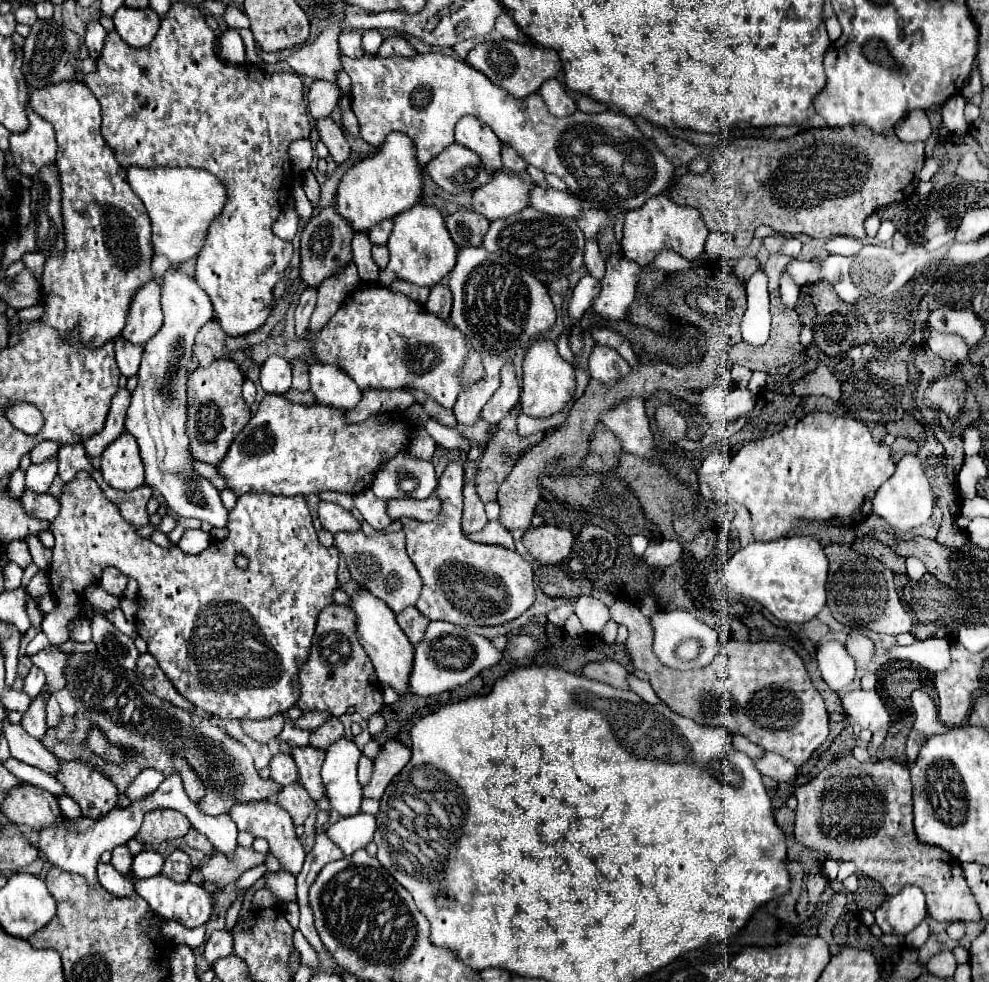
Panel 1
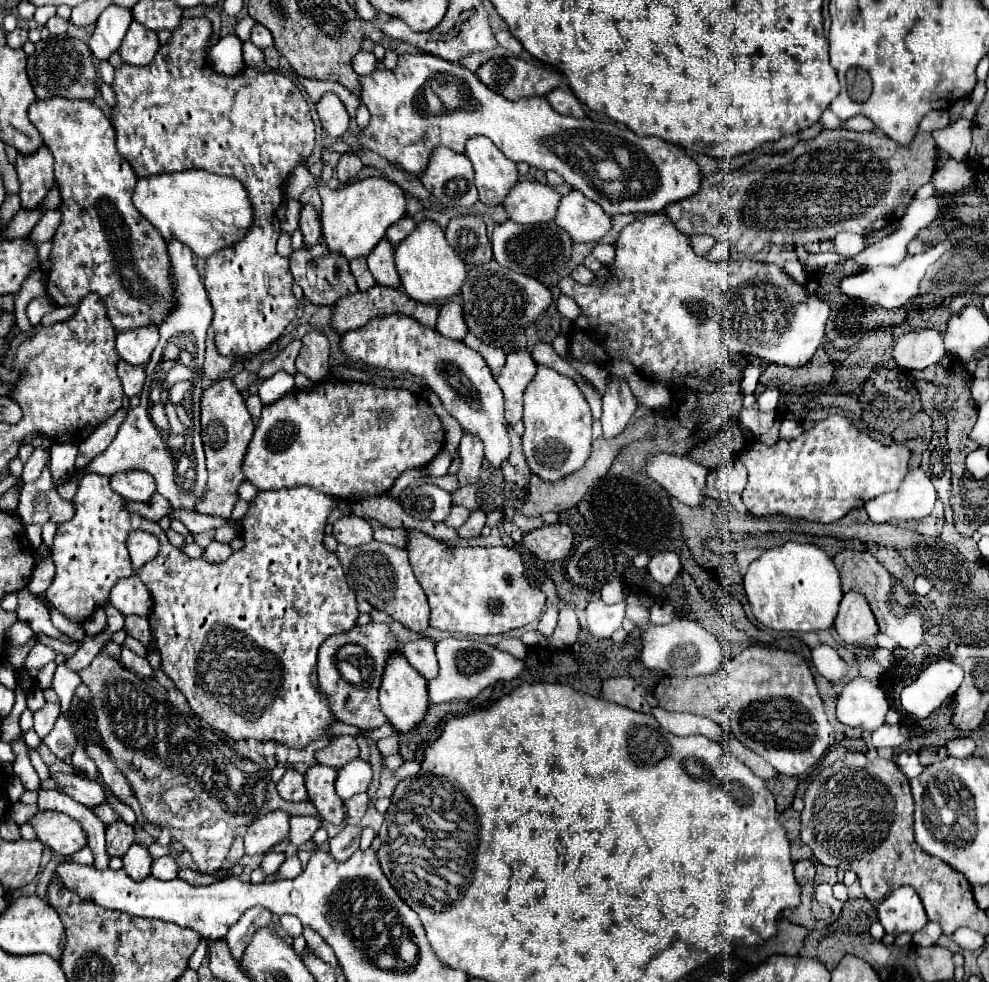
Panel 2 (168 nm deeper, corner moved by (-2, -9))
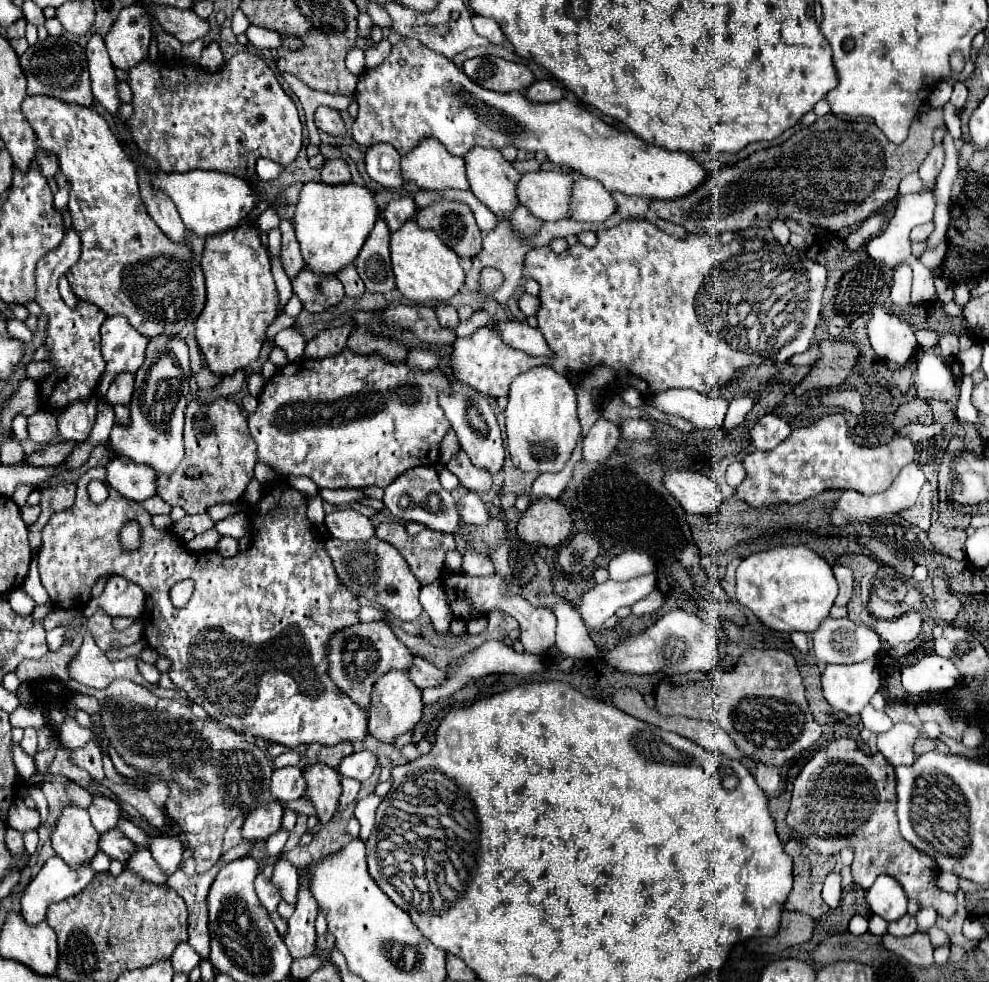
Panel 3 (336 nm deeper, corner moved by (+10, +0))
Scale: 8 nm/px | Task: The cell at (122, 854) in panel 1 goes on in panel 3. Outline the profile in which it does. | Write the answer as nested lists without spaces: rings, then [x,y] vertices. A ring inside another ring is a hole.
[[[136,848],[136,852],[132,854],[132,858],[126,862],[126,868],[136,872],[138,876],[142,876],[148,882],[154,884],[166,884],[166,874],[162,874],[162,868],[158,866],[158,862],[154,862],[152,854],[146,848]]]

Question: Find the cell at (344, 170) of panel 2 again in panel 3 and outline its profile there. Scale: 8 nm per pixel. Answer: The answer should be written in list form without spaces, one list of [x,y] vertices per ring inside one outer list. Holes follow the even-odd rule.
[[[326,160],[322,166],[322,182],[330,186],[340,186],[350,182],[350,170],[344,160]]]

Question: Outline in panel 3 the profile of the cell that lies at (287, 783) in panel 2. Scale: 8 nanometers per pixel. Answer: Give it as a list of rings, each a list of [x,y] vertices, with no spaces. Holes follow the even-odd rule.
[[[286,766],[274,770],[272,776],[272,796],[280,802],[298,800],[306,792],[306,780],[298,766]]]

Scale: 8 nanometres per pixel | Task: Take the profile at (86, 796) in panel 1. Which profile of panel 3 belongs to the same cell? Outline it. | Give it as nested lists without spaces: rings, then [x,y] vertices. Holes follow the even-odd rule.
[[[110,830],[106,834],[100,836],[100,848],[102,852],[106,852],[112,860],[120,860],[120,862],[128,862],[130,854],[134,852],[134,844],[120,832],[120,830]]]

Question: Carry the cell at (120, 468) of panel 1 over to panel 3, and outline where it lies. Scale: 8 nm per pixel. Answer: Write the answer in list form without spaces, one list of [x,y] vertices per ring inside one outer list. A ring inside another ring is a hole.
[[[114,458],[108,466],[108,484],[124,498],[144,502],[156,494],[156,472],[150,466],[138,466],[130,458]]]

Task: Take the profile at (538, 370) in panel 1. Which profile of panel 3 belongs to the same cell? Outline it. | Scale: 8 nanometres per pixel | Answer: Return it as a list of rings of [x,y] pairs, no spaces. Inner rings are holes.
[[[550,366],[532,368],[514,378],[504,410],[510,460],[522,472],[560,472],[580,438],[574,386]]]

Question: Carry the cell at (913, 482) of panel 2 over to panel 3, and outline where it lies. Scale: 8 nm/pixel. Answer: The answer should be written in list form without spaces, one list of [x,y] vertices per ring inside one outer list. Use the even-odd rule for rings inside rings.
[[[912,462],[908,466],[902,468],[902,472],[896,476],[896,480],[892,482],[892,486],[888,490],[884,490],[882,494],[874,494],[874,496],[864,496],[864,494],[858,494],[854,490],[848,490],[844,492],[838,500],[836,500],[836,506],[830,514],[830,522],[832,526],[836,528],[842,528],[842,526],[850,526],[850,524],[862,524],[866,520],[874,520],[874,518],[882,518],[882,516],[888,516],[888,514],[900,514],[902,510],[908,510],[916,504],[916,498],[920,494],[920,488],[922,484],[926,482],[922,470]]]

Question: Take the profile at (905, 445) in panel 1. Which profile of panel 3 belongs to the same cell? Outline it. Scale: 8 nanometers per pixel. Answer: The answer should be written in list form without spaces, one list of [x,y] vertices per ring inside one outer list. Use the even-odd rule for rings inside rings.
[[[912,423],[898,430],[900,436],[909,438],[917,447],[918,442],[925,440],[925,437],[932,437],[938,434],[940,426],[936,423],[923,425],[920,423]]]

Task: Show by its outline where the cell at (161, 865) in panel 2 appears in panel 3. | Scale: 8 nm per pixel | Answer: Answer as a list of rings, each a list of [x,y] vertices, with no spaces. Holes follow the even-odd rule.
[[[154,836],[150,842],[150,852],[154,856],[154,860],[158,862],[160,868],[170,876],[174,874],[174,870],[178,870],[180,862],[182,862],[182,852],[184,846],[178,840],[178,836]]]

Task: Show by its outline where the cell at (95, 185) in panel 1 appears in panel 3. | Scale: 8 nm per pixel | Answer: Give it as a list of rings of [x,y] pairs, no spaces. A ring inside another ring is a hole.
[[[26,96],[22,112],[34,128],[40,146],[58,156],[60,170],[72,184],[68,206],[72,226],[82,238],[82,256],[78,264],[66,272],[66,280],[70,282],[76,298],[96,304],[106,316],[126,316],[128,322],[146,338],[160,334],[182,336],[186,326],[198,318],[206,304],[206,286],[200,262],[196,262],[194,252],[186,242],[170,242],[146,212],[140,198],[136,166],[126,156],[108,122],[94,108],[72,106],[48,96]]]

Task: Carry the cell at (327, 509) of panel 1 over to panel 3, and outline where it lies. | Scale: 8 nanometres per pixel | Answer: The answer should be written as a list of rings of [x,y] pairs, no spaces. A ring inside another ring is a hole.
[[[336,510],[326,516],[326,526],[332,538],[342,542],[360,542],[374,536],[374,524],[360,512],[354,510]]]

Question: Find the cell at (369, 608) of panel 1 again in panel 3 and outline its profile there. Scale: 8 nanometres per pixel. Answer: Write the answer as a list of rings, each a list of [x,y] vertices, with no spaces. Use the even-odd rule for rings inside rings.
[[[390,670],[386,676],[378,678],[378,682],[374,684],[372,704],[368,708],[368,712],[370,712],[368,732],[384,744],[394,744],[394,740],[398,736],[406,734],[408,730],[412,730],[420,722],[422,708],[424,708],[424,702],[422,702],[420,690],[410,682],[408,674],[398,672],[398,670]]]

